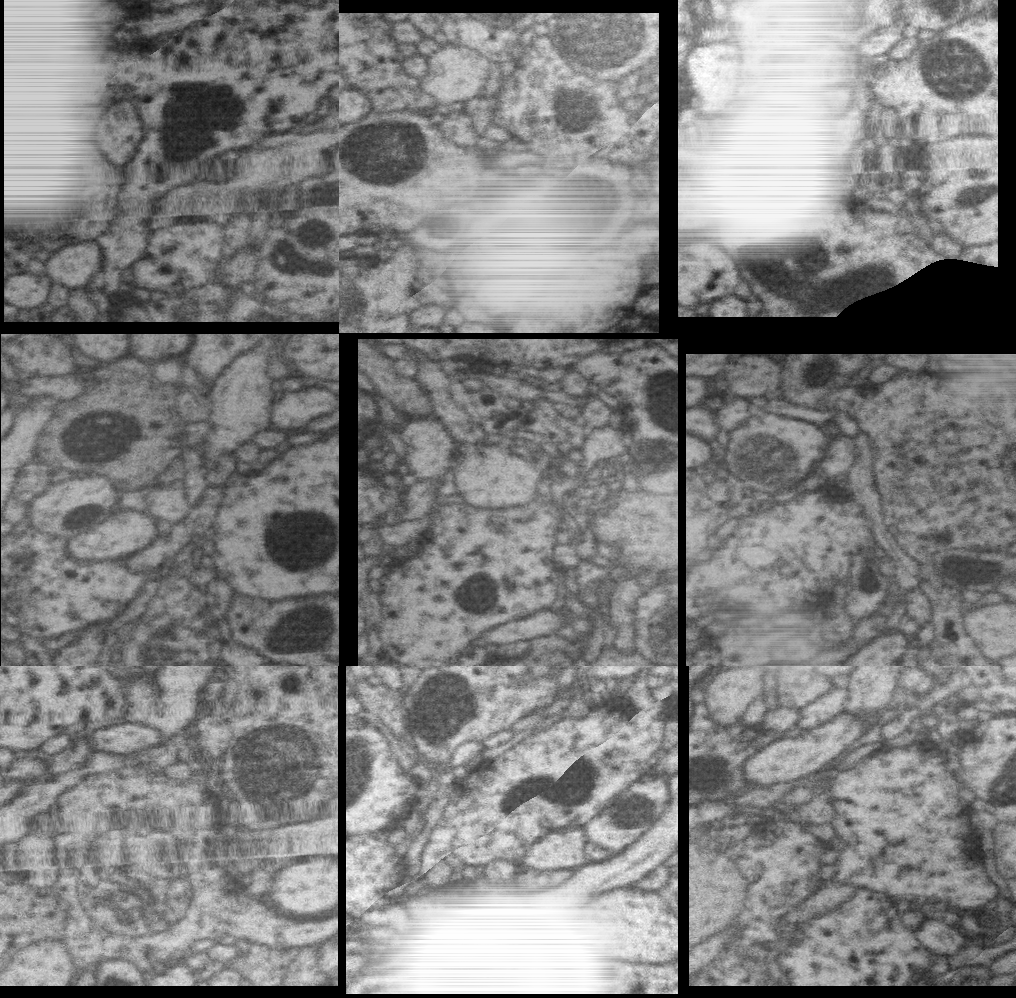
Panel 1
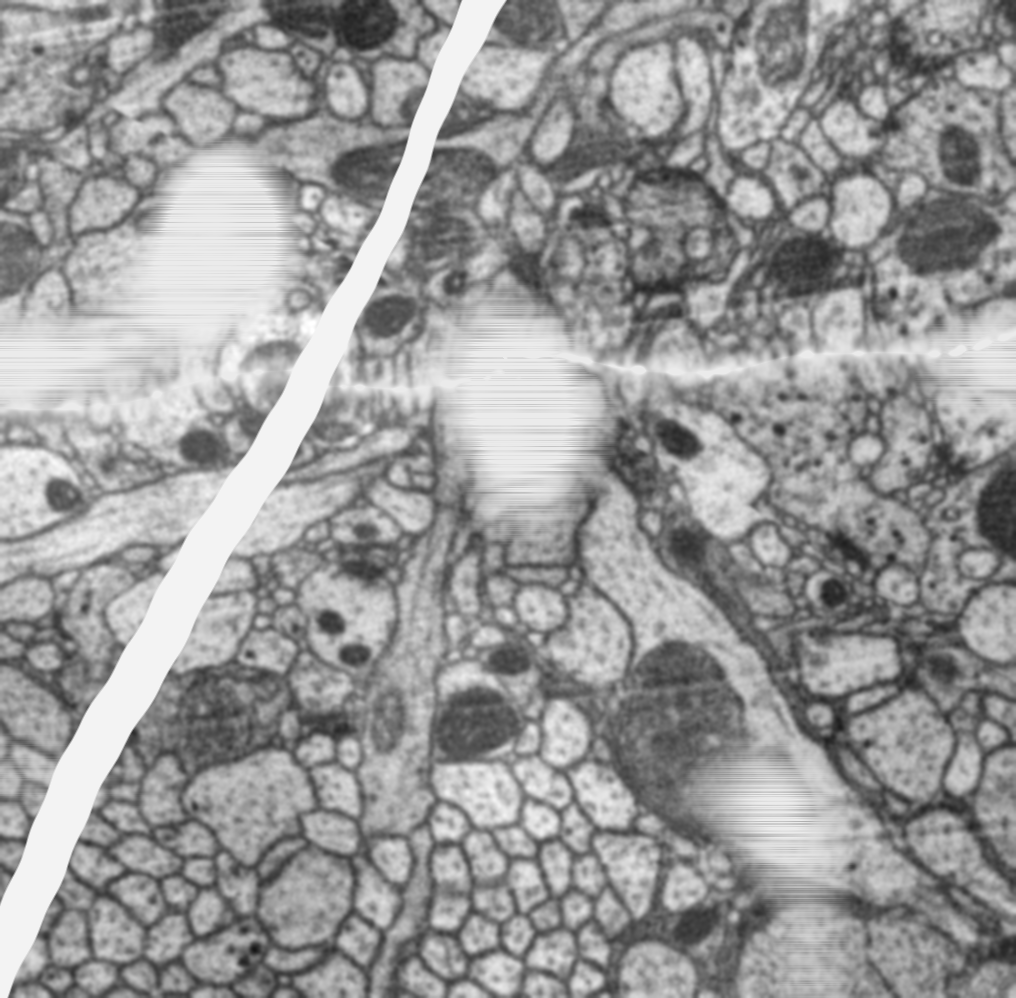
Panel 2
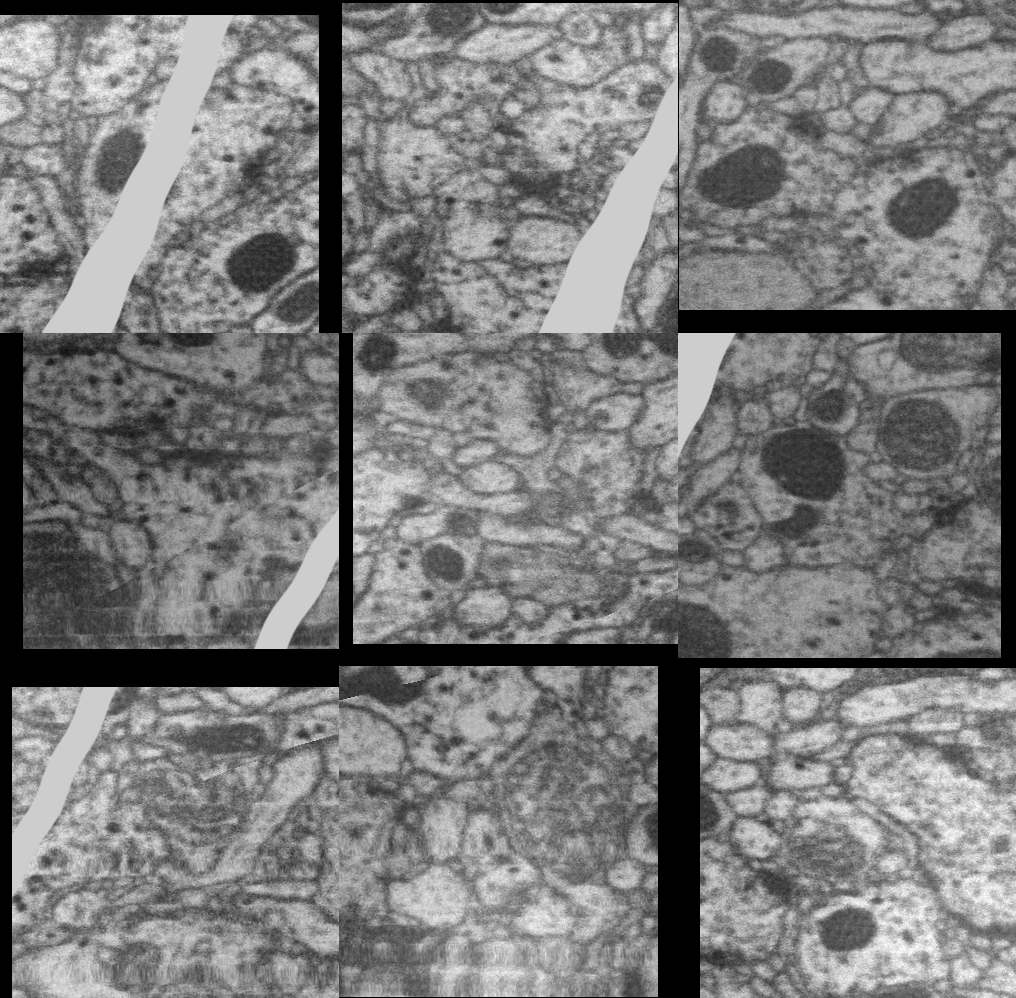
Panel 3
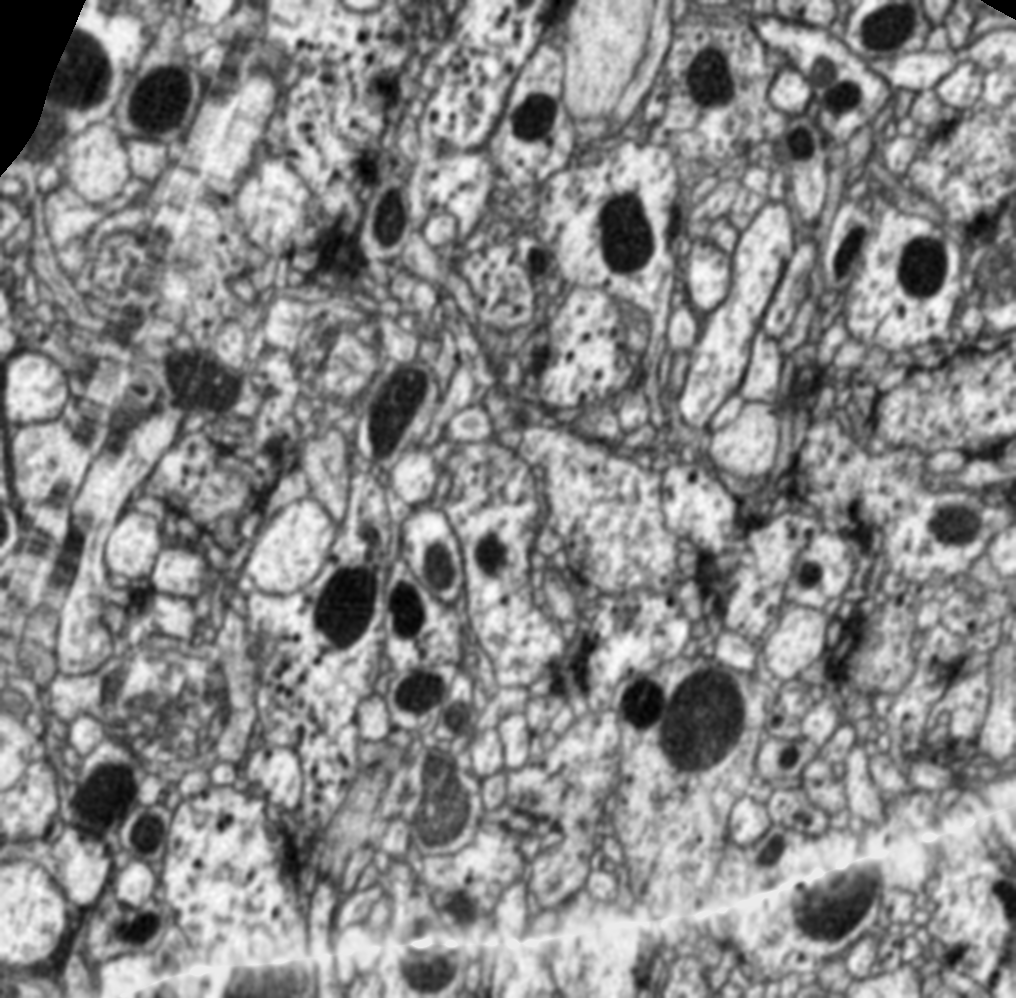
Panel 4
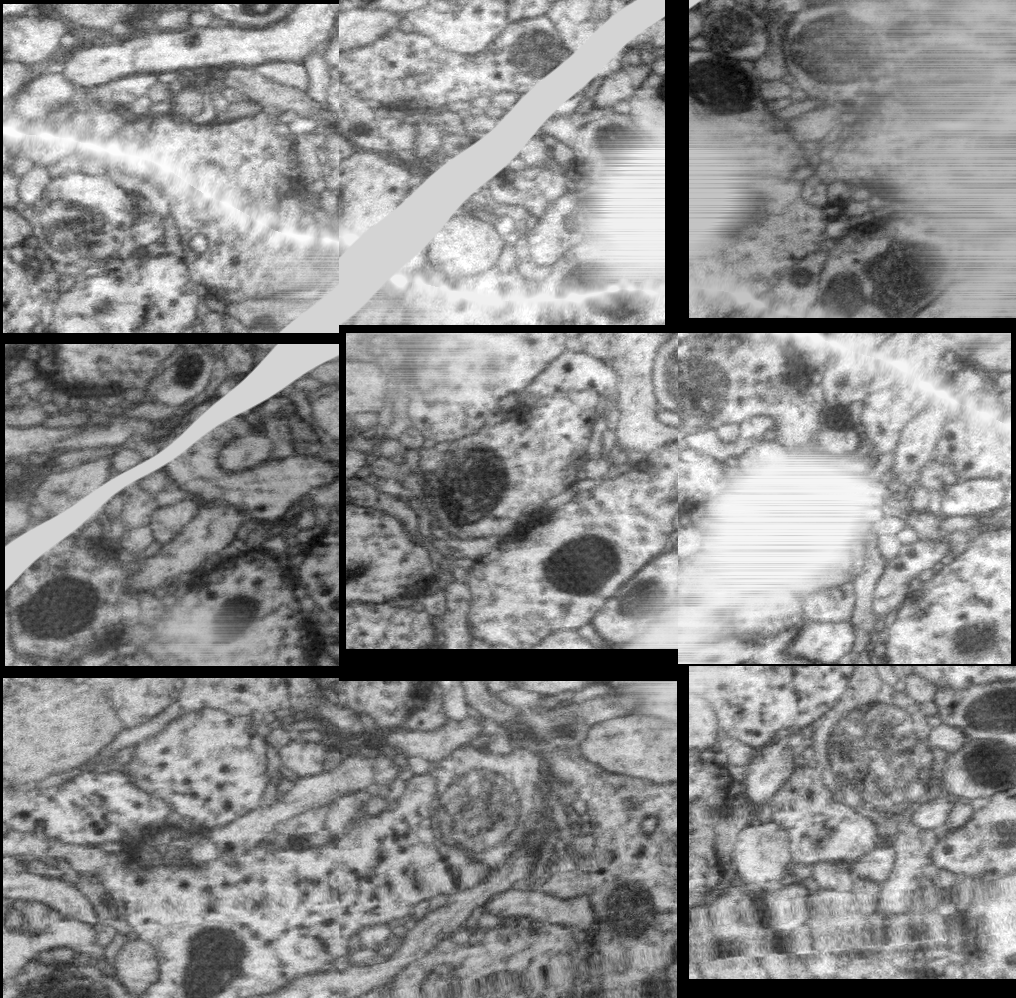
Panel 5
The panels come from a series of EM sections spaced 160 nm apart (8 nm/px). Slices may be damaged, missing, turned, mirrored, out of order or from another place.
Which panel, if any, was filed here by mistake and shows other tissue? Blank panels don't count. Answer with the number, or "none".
2

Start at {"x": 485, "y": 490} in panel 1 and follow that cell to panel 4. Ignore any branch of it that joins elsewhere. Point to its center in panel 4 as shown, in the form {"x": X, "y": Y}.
{"x": 799, "y": 640}

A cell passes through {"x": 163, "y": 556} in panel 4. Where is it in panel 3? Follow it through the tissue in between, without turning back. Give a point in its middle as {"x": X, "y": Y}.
{"x": 441, "y": 825}

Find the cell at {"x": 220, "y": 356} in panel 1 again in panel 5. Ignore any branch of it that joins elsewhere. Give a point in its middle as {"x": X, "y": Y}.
{"x": 930, "y": 348}

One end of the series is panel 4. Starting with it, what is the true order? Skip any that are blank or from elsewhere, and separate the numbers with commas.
4, 3, 5, 1

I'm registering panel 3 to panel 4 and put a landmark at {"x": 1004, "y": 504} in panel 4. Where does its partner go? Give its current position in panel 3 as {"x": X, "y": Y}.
{"x": 348, "y": 100}

